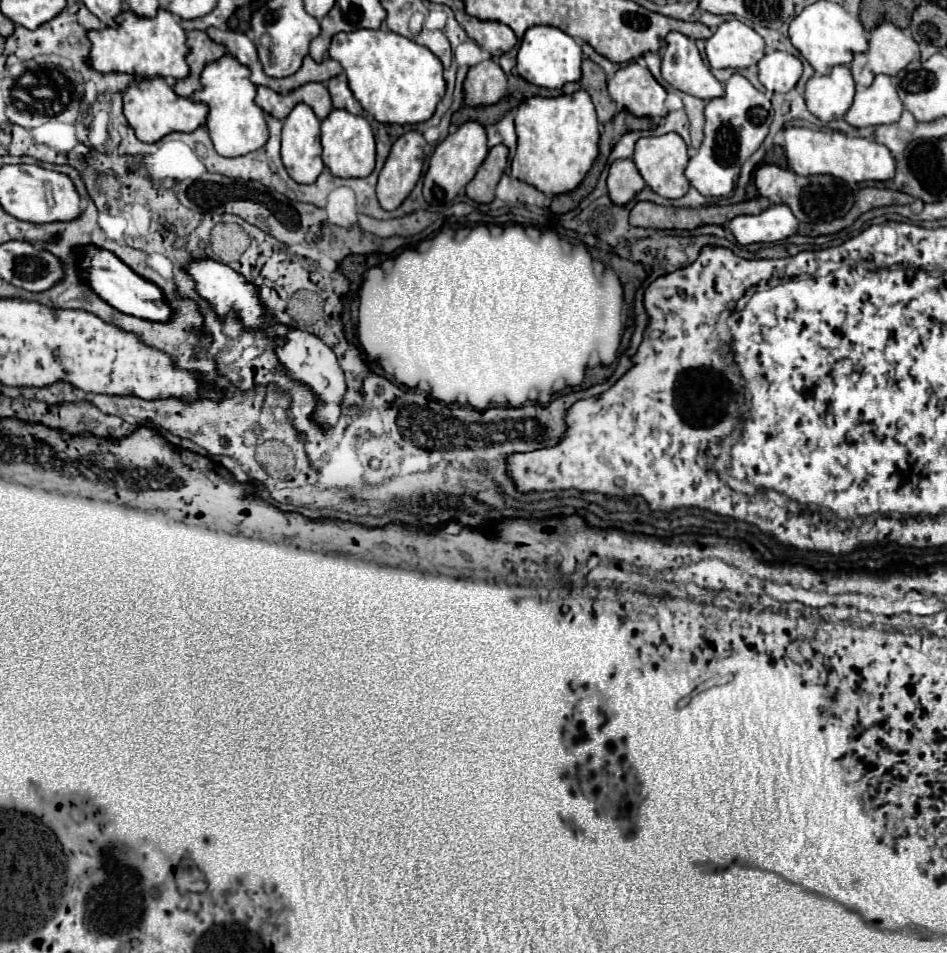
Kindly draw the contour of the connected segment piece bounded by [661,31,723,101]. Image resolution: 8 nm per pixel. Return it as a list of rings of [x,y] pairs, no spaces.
[[[677,31],[669,33],[665,41],[667,41],[667,47],[661,63],[663,79],[671,87],[683,93],[701,97],[703,101],[721,97],[723,87],[713,77],[709,67],[703,63],[695,41]]]

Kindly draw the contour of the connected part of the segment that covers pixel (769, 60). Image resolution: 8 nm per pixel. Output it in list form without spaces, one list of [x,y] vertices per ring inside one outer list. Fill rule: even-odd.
[[[785,51],[767,53],[757,63],[757,67],[759,67],[759,81],[765,85],[767,91],[773,93],[791,91],[803,73],[801,61]]]

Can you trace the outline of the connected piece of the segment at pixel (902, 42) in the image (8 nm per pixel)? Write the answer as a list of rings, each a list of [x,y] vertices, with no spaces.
[[[879,23],[869,35],[869,49],[851,61],[851,73],[859,87],[869,87],[879,73],[897,75],[905,65],[919,59],[919,45],[893,23]]]

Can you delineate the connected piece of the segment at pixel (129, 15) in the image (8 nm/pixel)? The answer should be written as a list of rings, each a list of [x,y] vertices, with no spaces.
[[[159,9],[155,17],[139,17],[133,11],[123,11],[117,15],[117,27],[107,27],[103,31],[89,31],[89,39],[93,43],[89,61],[95,71],[101,73],[121,71],[143,77],[171,77],[171,79],[183,79],[189,75],[189,65],[185,61],[189,55],[185,31],[179,25],[179,19],[167,9]]]

